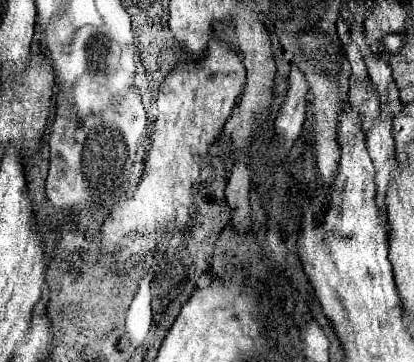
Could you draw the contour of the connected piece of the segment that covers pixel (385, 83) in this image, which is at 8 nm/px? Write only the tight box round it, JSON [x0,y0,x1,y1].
[363,55,393,103]

